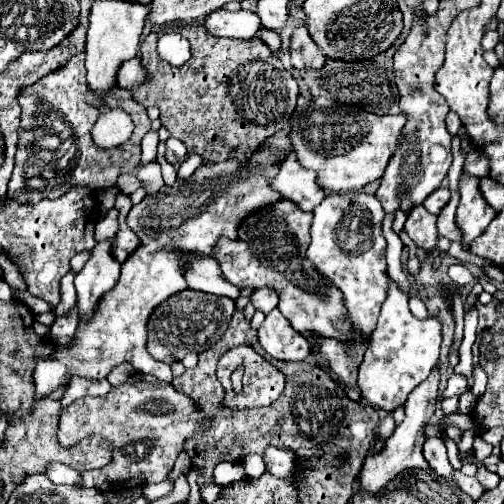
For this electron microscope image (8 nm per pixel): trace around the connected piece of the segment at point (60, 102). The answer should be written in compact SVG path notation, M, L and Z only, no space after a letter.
M84 54L72 56L62 68L42 76L38 82L34 82L34 84L22 88L22 92L18 92L18 104L20 104L22 116L20 116L20 128L18 128L16 164L14 164L14 172L12 172L10 184L8 184L8 196L12 200L18 200L22 204L36 204L42 198L60 198L72 184L88 186L92 190L102 190L102 188L114 186L116 178L122 172L132 172L134 164L140 162L140 140L150 130L150 118L146 116L146 108L132 100L130 90L124 90L124 88L118 88L118 86L110 88L110 92L102 98L104 104L120 106L122 110L126 110L132 116L134 132L132 132L132 138L128 142L120 144L118 148L100 150L94 144L92 134L90 134L92 126L98 118L98 108L94 108L94 104L86 104L88 94L90 94L90 90L88 90L88 80L86 80Z

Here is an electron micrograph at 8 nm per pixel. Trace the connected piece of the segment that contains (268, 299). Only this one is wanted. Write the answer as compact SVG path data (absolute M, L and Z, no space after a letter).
M256 288L256 290L250 294L250 304L252 304L256 310L268 314L272 308L276 308L276 304L278 304L278 294L276 294L272 288Z

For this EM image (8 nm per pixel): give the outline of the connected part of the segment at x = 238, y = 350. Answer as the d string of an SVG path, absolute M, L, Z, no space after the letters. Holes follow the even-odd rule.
M236 346L232 350L228 350L220 362L218 362L218 380L224 386L226 398L224 404L230 408L260 408L260 406L268 406L272 404L284 390L284 376L278 368L274 368L264 356L260 356L258 352L254 352L250 346ZM236 368L242 368L242 392L234 392L232 382L230 382L230 374Z

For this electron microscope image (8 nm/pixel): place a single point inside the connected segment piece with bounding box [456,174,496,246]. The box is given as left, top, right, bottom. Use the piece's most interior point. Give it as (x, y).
(473, 215)

